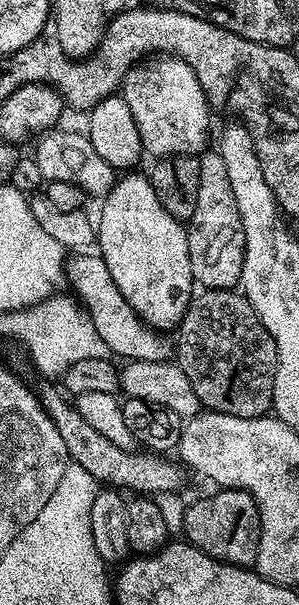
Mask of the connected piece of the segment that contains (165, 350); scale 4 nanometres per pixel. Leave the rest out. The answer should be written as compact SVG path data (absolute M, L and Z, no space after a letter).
M76 253L65 262L65 280L78 300L83 304L84 310L94 322L94 329L98 337L105 341L109 352L122 357L126 361L165 361L172 355L170 345L165 334L159 333L144 324L133 313L132 306L119 293L114 279L110 276L109 269L103 258L96 253Z

